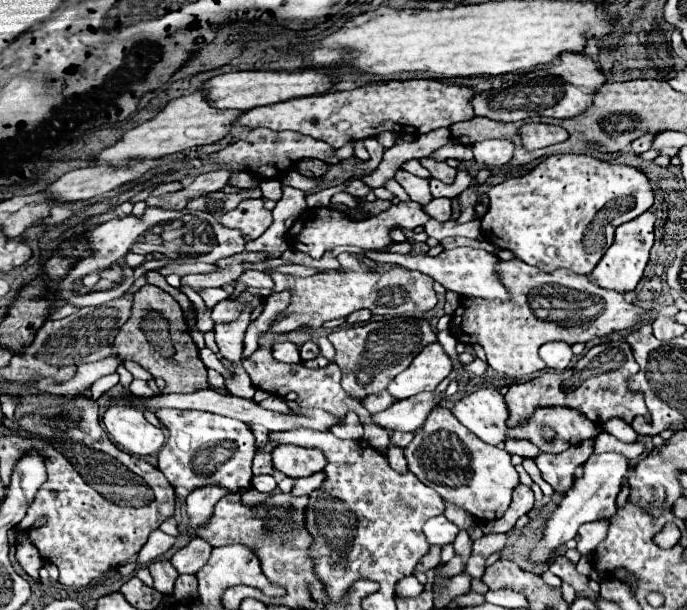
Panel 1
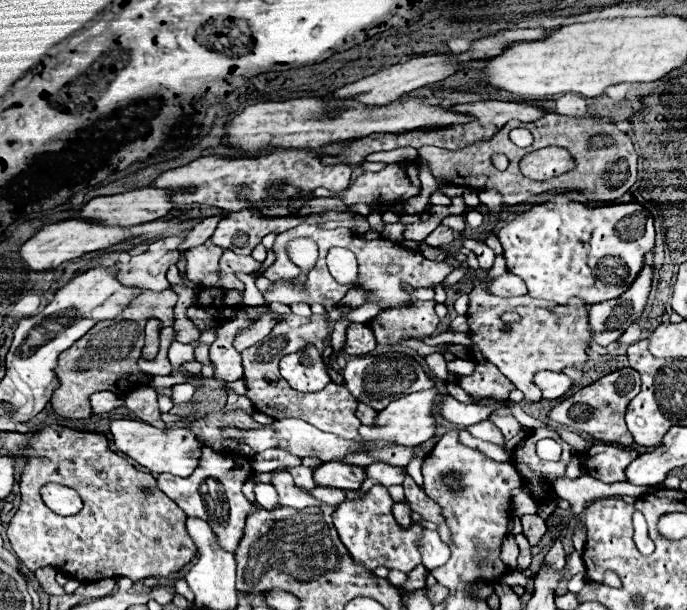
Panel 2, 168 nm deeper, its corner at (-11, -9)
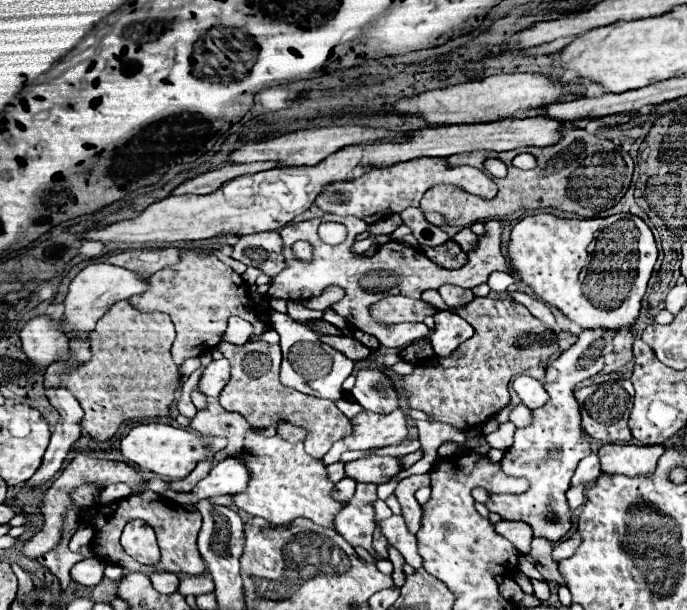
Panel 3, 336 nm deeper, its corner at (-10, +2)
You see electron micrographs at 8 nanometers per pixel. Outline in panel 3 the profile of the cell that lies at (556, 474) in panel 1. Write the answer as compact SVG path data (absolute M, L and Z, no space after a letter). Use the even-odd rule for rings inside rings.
M604 443L598 449L602 473L626 475L626 477L650 477L656 471L658 459L664 453L664 445L634 445L634 443Z

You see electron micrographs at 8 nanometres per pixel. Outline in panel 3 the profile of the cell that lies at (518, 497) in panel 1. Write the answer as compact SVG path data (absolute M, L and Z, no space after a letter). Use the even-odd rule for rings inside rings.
M500 521L500 523L496 523L496 531L502 537L506 537L522 553L530 553L530 545L534 541L534 531L528 523L524 525L522 521Z

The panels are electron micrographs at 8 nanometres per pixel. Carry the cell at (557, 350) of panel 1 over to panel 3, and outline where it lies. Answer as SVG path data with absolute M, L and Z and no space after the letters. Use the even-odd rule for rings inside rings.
M520 375L514 381L514 389L520 395L522 403L526 403L530 409L538 409L548 401L548 391L544 389L544 381L534 379L530 375Z

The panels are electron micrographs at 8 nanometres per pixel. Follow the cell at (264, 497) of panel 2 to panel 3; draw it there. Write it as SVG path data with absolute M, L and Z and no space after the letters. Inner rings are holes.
M228 457L222 463L214 465L208 477L198 481L194 487L194 495L180 497L176 503L194 505L198 497L216 497L224 493L242 493L248 483L248 465L242 465L238 457Z

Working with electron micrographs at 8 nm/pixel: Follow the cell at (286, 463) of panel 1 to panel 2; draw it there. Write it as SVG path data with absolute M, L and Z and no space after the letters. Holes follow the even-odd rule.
M327 462L315 468L315 482L321 486L335 486L341 490L357 490L365 482L365 468L345 464L345 462Z

